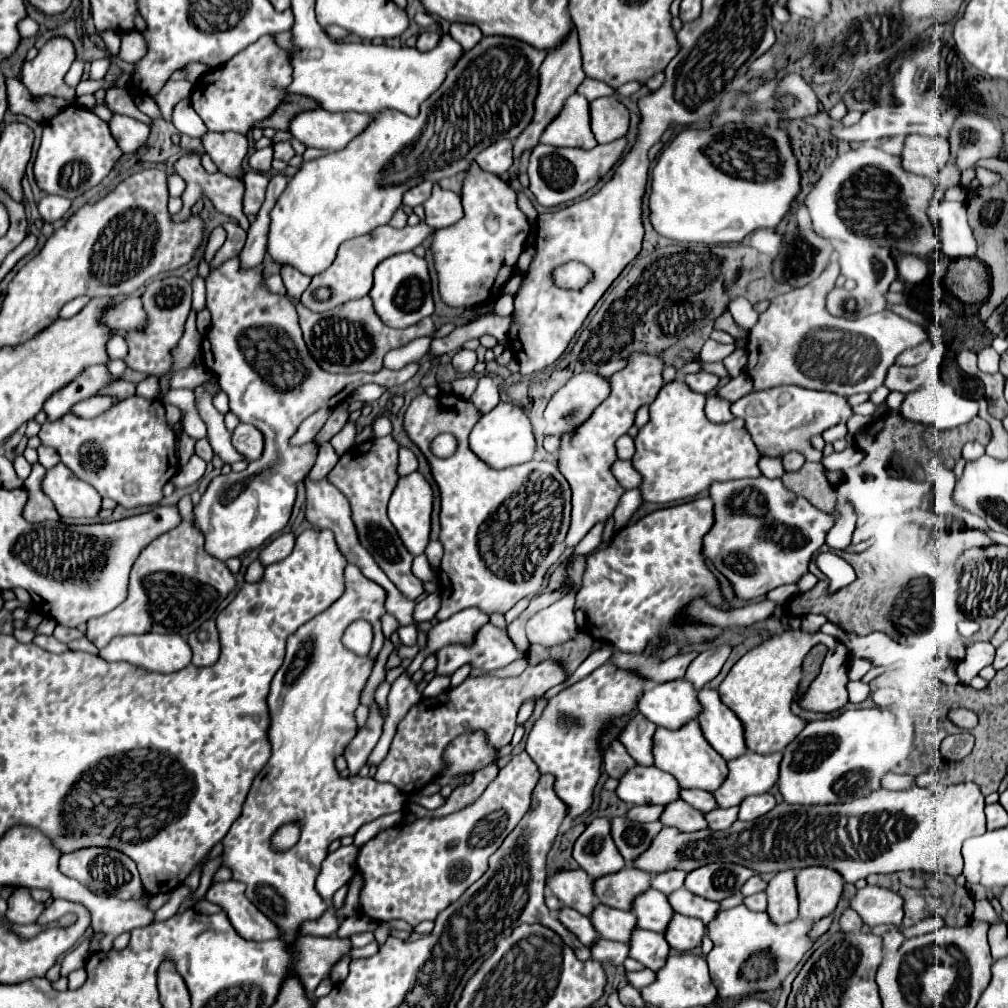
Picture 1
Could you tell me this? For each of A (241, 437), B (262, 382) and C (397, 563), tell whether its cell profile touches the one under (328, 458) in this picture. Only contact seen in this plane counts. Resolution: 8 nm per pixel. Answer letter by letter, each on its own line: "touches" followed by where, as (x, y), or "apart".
A: apart
B: touches (314, 462)
C: touches (333, 467)

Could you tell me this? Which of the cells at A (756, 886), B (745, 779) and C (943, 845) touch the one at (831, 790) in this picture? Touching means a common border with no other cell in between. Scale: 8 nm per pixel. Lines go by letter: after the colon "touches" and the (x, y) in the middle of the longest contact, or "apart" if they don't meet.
A: apart
B: touches (779, 768)
C: touches (829, 803)

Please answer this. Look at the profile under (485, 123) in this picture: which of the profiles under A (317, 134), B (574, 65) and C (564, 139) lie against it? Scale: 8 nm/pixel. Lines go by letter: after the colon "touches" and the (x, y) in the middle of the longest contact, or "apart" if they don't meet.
A: touches (354, 138)
B: touches (535, 97)
C: apart

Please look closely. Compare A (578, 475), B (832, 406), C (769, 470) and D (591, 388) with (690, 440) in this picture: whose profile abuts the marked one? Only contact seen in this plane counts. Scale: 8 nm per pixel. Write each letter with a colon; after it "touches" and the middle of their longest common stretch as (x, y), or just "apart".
A: touches (656, 394)
B: touches (749, 434)
C: touches (758, 466)
D: apart

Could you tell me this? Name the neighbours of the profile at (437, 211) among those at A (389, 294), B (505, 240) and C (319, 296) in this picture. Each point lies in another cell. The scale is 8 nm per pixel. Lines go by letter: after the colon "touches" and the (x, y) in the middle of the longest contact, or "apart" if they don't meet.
A: apart
B: touches (459, 219)
C: touches (430, 226)

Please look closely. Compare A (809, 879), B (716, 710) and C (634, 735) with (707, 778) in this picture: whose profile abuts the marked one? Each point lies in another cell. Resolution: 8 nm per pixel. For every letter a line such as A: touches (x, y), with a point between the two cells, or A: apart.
A: apart
B: touches (711, 744)
C: touches (652, 746)

